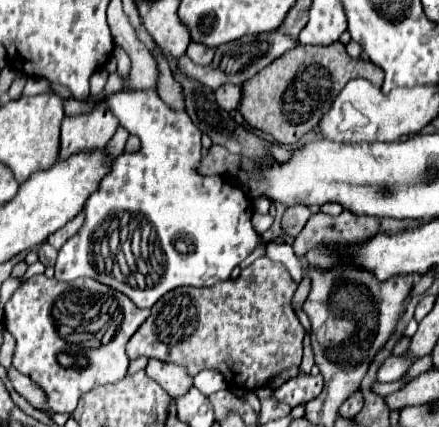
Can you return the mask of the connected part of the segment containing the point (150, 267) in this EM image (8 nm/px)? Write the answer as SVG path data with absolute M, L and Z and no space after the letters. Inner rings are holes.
M155 90L119 92L105 98L105 102L119 118L121 126L129 134L141 138L141 150L115 158L111 174L103 178L101 188L85 204L85 222L81 230L59 250L55 278L63 282L95 278L105 286L123 292L127 298L131 298L131 302L135 302L137 308L151 308L163 294L179 286L203 288L229 280L233 268L239 266L261 244L261 236L251 226L253 204L241 190L235 190L227 178L197 174L201 160L199 128L191 122L191 118L187 118L185 112L171 110ZM127 258L135 262L135 274L131 276L131 272L125 272L123 280L123 262L127 264Z

